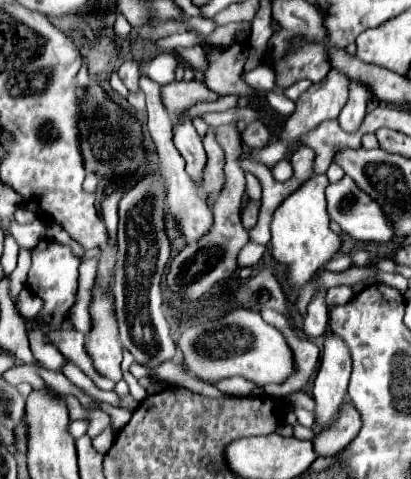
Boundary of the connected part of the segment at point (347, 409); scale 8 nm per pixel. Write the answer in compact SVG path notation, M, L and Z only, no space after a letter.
M346 400L344 406L338 410L336 420L324 430L312 434L310 440L314 442L318 456L330 456L340 452L344 446L348 446L358 436L360 426L362 422L358 410L352 406L350 400Z

